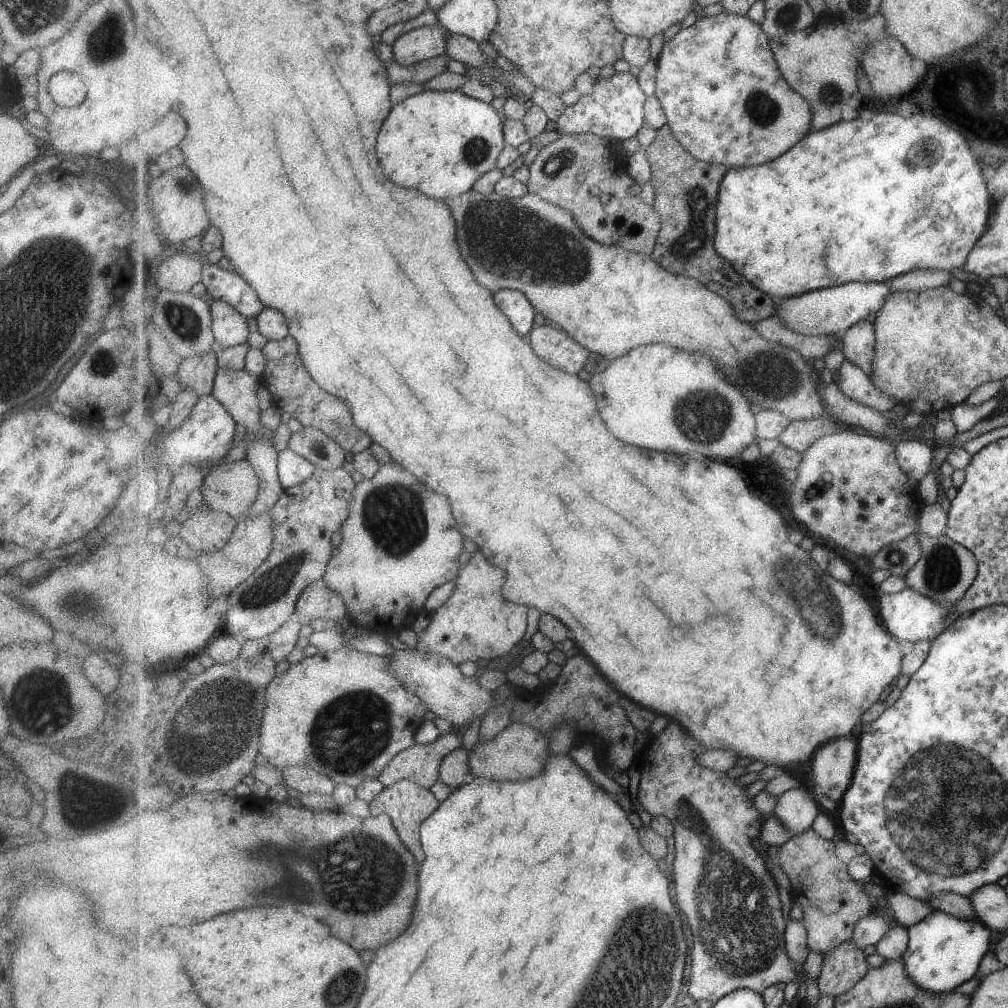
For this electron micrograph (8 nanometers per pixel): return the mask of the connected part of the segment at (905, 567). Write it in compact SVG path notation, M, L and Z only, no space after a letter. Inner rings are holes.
M915 532L911 536L907 536L905 540L883 548L872 559L872 564L875 569L889 570L892 575L907 578L911 568L915 568L921 558L923 558L923 546L921 546L918 532Z

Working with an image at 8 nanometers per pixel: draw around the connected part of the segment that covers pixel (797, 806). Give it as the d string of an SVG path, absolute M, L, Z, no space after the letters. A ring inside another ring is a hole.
M803 786L793 788L778 798L773 816L781 820L787 832L801 836L815 823L821 815L815 798Z

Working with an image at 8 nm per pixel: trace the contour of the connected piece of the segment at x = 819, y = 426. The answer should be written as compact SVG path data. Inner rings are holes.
M823 416L823 418L803 419L793 421L788 428L781 434L780 443L797 450L799 453L805 452L815 440L839 432L843 422L835 420L833 416ZM839 424L839 426L837 426Z

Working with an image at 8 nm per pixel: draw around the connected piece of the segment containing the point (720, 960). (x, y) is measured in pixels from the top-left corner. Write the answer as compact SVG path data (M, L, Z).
M673 722L667 726L667 730L657 734L653 738L653 742L648 745L646 750L641 756L642 778L638 788L638 802L649 814L662 814L667 816L675 826L674 839L676 841L676 858L674 860L674 870L672 879L676 886L675 895L677 902L679 902L679 910L685 912L689 924L691 924L691 930L693 930L693 948L690 953L690 974L687 987L691 996L695 998L695 1002L701 1002L701 1000L710 1001L715 1004L719 1000L722 1000L727 994L734 992L735 990L741 990L743 988L749 988L763 994L771 986L775 984L789 985L789 982L801 982L804 978L803 974L797 970L797 964L793 962L789 952L786 948L786 929L787 920L783 916L783 902L781 902L781 896L779 896L779 888L777 888L777 882L775 878L771 876L767 864L765 864L765 858L755 850L755 846L751 844L751 839L759 839L761 835L761 828L764 824L764 818L761 816L761 812L755 808L753 804L754 798L749 798L745 792L747 792L746 786L739 786L737 780L733 778L726 778L724 771L713 771L709 768L703 768L699 762L697 762L697 756L695 752L691 752L687 746L685 746L685 740L687 740L687 732L683 730L681 724Z

